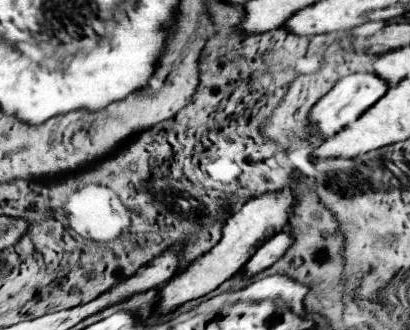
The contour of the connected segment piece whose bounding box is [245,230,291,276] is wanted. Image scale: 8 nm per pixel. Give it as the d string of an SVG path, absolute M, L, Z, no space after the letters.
M281 230L279 234L269 238L247 262L247 266L245 266L247 276L253 276L253 274L269 268L271 264L275 264L275 260L279 260L279 256L283 256L283 252L289 246L291 246L291 232L287 232L287 230Z

